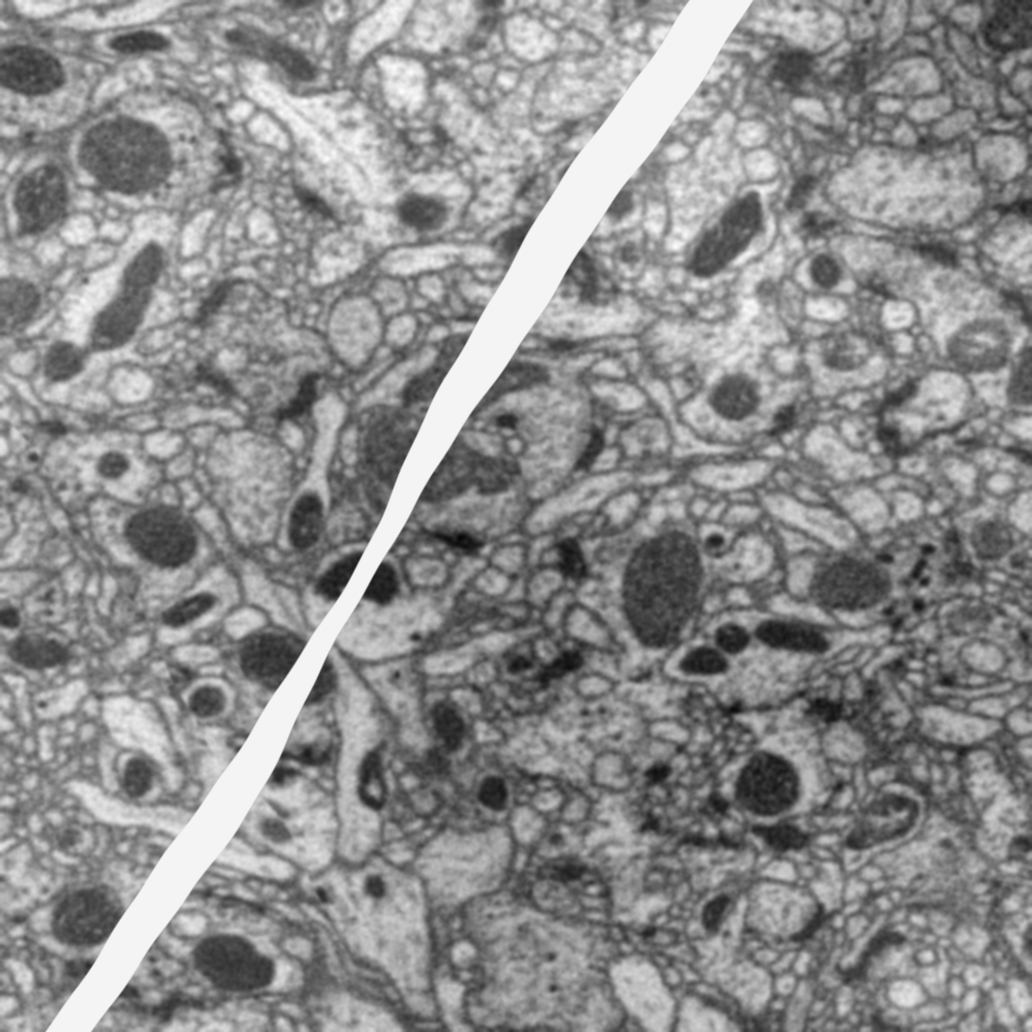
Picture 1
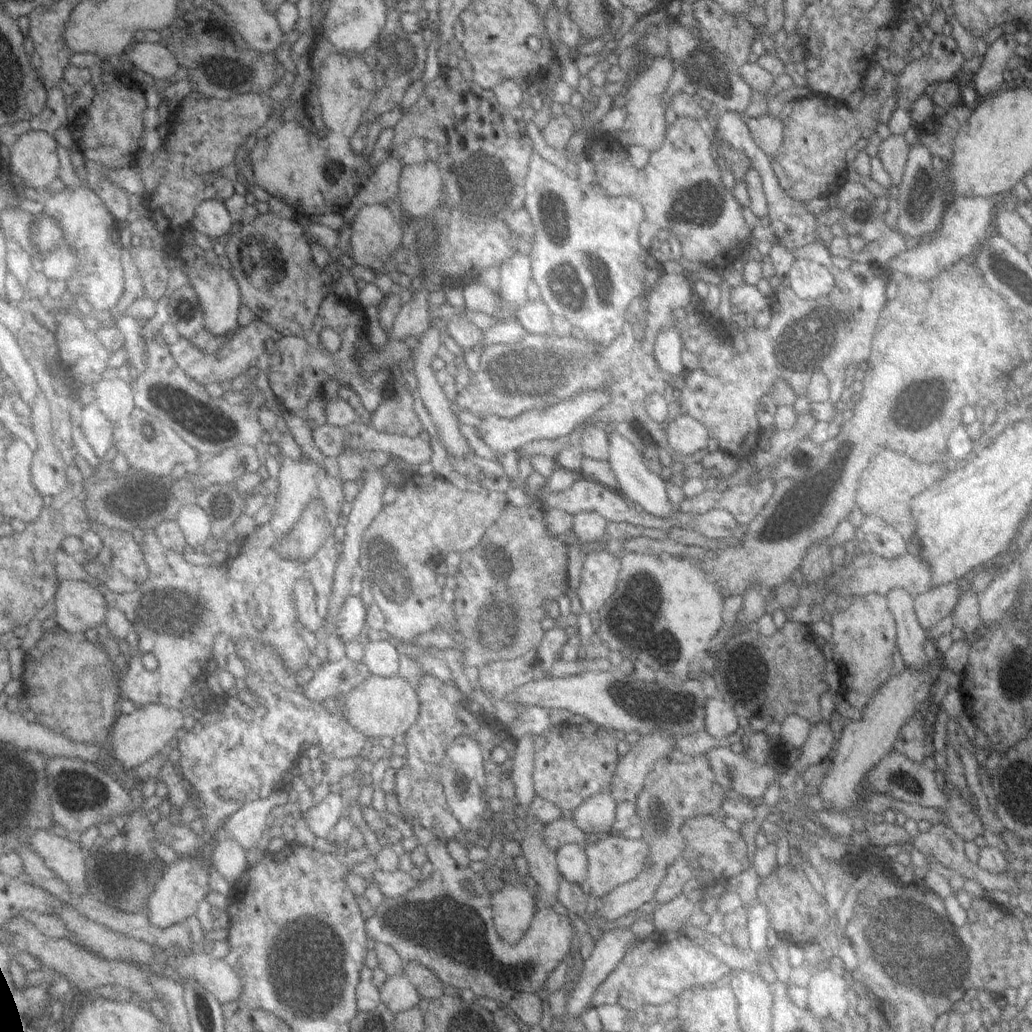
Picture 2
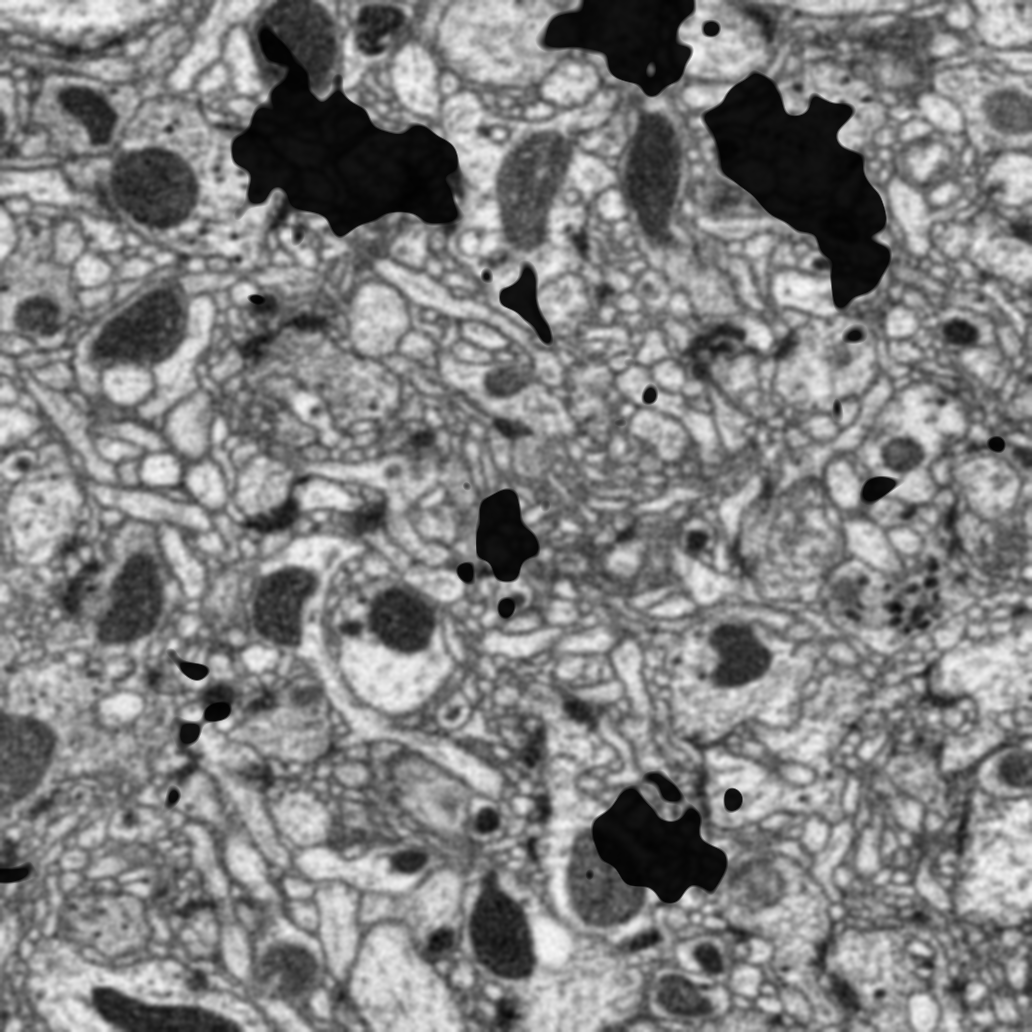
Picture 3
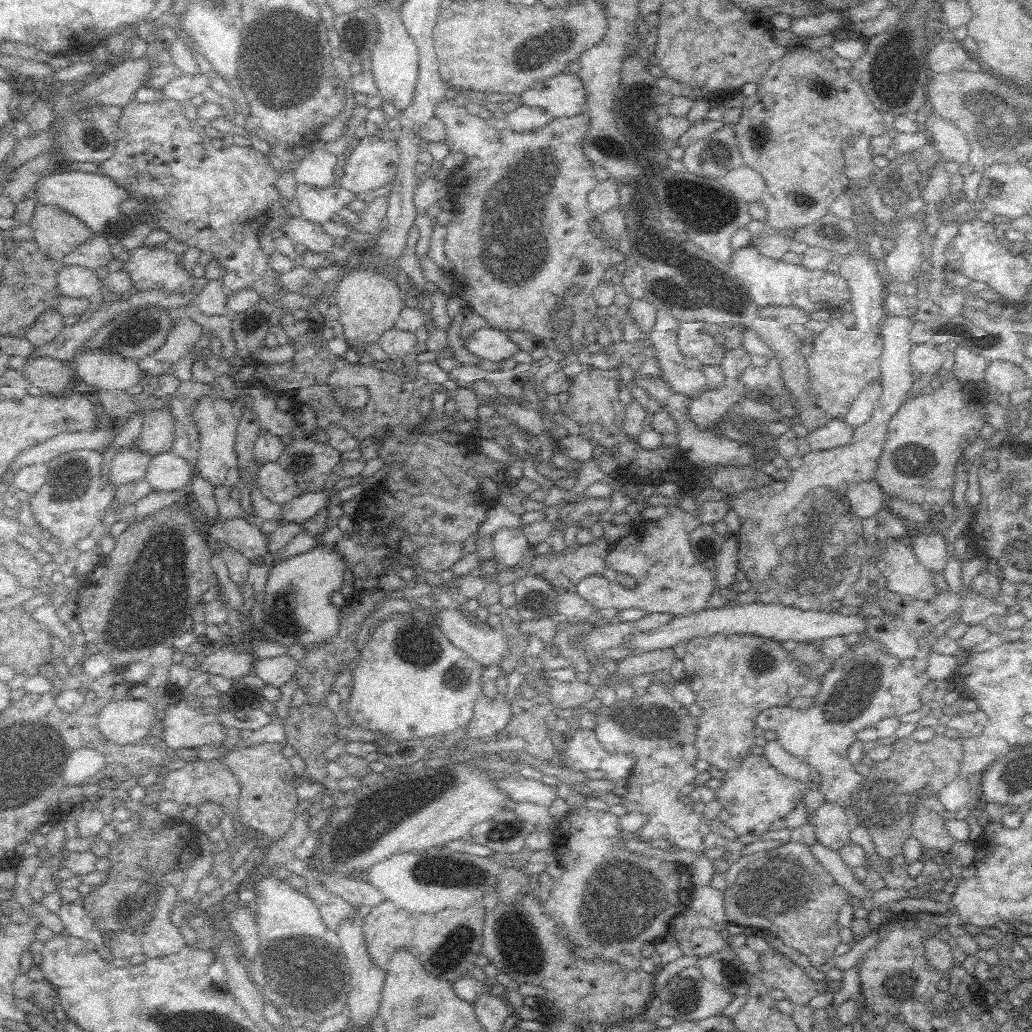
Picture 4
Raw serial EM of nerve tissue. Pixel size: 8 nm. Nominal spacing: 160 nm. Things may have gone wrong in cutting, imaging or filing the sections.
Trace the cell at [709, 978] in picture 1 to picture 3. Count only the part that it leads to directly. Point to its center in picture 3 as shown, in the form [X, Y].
[746, 978]

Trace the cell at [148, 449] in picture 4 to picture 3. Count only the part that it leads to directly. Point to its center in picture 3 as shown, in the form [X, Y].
[175, 376]

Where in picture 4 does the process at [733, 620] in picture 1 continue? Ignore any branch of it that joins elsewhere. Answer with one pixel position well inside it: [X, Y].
[737, 678]

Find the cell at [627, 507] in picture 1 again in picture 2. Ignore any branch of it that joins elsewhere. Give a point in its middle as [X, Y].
[501, 435]

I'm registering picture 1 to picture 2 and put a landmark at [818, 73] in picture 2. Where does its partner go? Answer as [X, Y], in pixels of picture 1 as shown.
[845, 934]

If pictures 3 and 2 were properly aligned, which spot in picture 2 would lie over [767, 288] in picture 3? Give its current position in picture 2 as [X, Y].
[222, 347]

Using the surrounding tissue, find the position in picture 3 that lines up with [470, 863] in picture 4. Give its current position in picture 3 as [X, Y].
[457, 864]

